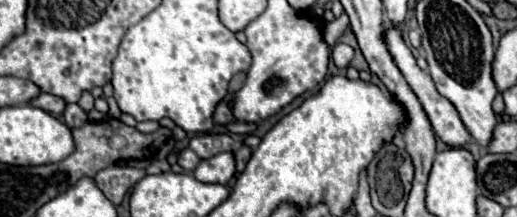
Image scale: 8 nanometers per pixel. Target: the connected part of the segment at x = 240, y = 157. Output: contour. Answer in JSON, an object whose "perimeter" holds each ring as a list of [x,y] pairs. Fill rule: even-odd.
{"perimeter":[[[244,144],[234,152],[237,173],[242,173],[242,171],[244,171],[251,155],[251,149]]]}

